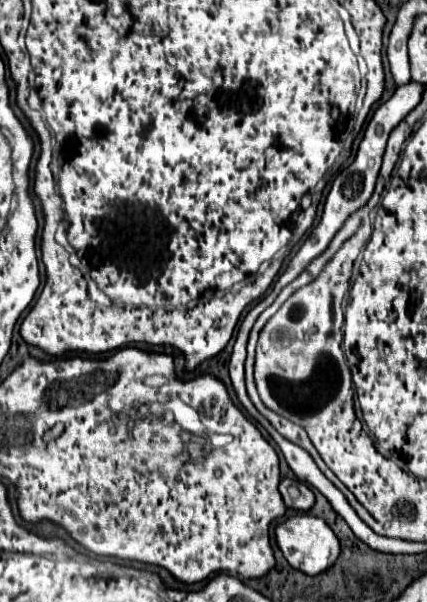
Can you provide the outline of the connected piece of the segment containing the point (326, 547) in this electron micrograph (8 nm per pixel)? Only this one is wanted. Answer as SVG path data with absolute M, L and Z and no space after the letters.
M298 515L298 517L292 517L288 521L284 521L282 525L276 527L276 541L278 541L278 547L282 549L286 561L306 573L306 575L320 575L324 573L326 569L330 569L338 555L340 555L340 543L338 543L338 537L334 535L334 531L324 523L324 519L320 517L312 517L312 515Z

